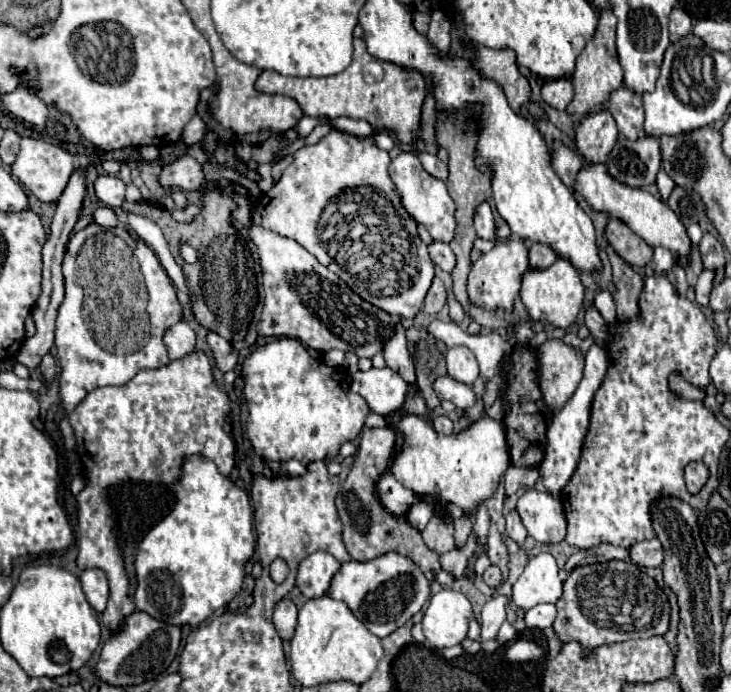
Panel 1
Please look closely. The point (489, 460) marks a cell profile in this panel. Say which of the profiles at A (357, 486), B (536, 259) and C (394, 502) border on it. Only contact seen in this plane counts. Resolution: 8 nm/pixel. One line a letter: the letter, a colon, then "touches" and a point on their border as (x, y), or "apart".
A: touches (393, 455)
B: apart
C: touches (402, 484)

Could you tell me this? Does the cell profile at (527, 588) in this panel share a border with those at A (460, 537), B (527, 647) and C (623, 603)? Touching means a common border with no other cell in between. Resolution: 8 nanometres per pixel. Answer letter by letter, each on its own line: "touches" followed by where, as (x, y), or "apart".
A: apart
B: apart
C: touches (562, 592)

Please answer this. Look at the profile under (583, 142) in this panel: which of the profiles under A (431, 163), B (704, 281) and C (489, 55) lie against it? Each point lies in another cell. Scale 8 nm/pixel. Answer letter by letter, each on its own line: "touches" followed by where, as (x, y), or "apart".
A: apart
B: apart
C: apart

